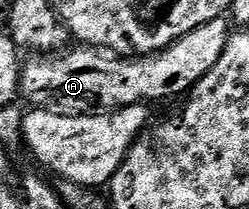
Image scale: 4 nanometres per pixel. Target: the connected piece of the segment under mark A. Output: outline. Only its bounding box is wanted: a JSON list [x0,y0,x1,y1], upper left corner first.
[19,16,231,114]

